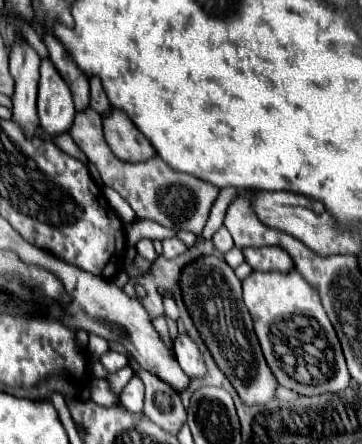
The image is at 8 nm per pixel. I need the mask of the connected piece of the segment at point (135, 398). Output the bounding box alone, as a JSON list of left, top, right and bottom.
[120,376,144,412]

